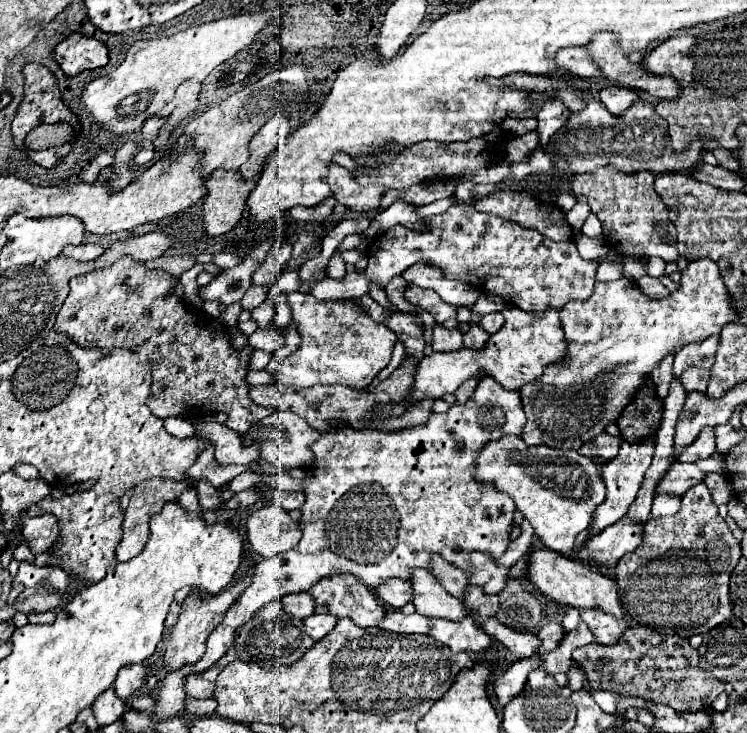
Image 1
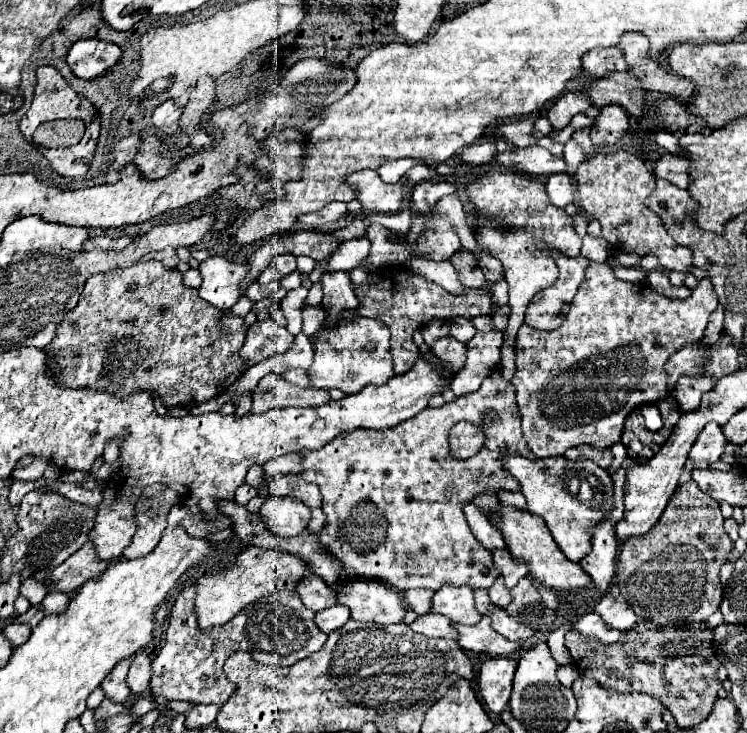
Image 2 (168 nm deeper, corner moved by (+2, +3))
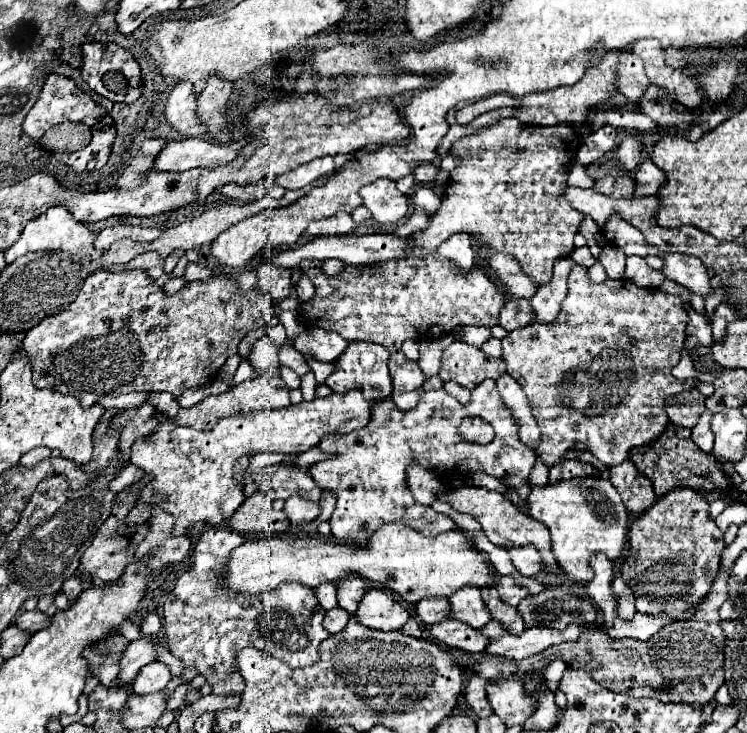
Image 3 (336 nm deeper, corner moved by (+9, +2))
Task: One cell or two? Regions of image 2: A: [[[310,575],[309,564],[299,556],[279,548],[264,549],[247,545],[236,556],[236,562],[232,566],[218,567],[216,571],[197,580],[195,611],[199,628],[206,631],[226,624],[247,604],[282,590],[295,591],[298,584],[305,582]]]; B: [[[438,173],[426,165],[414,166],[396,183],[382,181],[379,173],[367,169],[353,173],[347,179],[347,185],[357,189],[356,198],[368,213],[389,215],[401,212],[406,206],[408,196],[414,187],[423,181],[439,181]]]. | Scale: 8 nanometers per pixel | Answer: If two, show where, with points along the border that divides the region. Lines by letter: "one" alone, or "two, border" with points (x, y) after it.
A: one
B: one

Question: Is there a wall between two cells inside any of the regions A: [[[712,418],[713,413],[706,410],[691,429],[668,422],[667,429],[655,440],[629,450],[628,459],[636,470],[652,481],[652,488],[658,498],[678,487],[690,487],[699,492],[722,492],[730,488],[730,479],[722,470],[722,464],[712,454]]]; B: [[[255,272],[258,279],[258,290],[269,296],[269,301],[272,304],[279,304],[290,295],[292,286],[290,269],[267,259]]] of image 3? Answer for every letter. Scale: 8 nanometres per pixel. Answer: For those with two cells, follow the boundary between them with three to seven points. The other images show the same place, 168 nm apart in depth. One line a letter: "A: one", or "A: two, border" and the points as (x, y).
A: two, border (691, 429), (691, 440), (705, 453), (711, 454)
B: one

